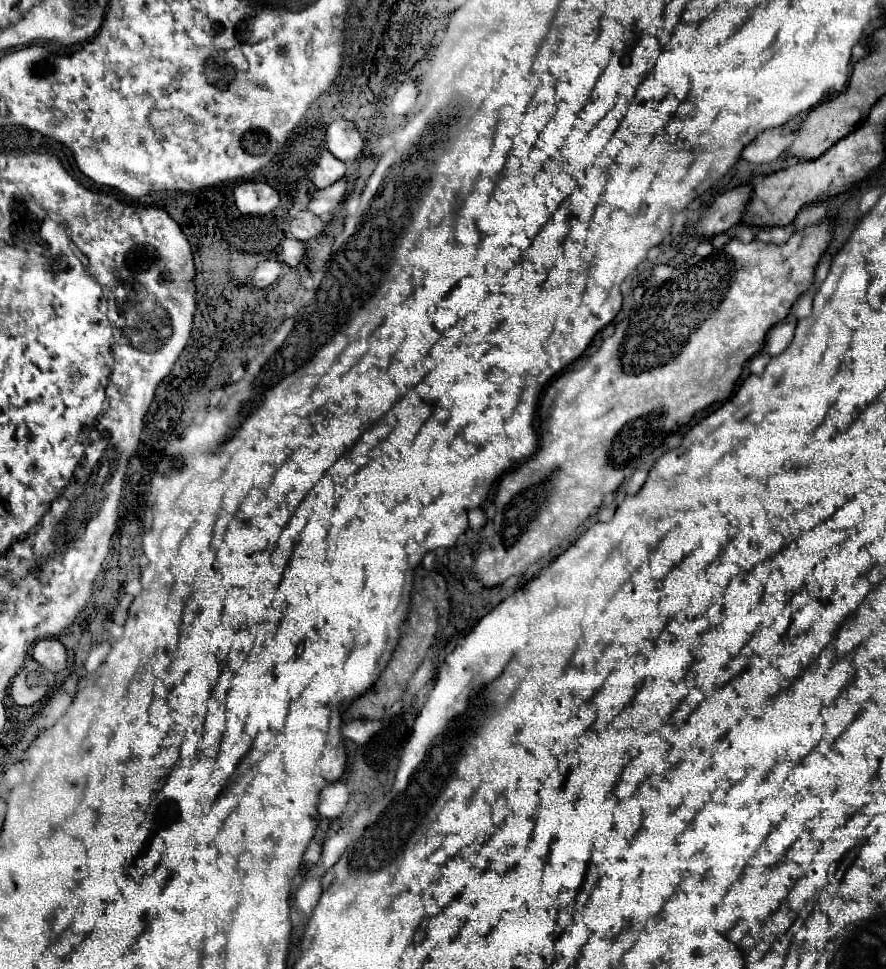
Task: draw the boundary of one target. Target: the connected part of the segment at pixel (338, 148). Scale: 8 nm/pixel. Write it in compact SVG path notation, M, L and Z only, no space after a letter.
M337 120L327 128L327 150L343 160L353 162L363 150L363 138L353 122Z

